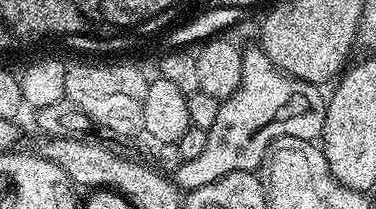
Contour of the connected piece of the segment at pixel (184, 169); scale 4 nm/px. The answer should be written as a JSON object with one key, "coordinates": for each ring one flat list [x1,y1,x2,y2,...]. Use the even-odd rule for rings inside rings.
{"coordinates":[[249,48,243,50,243,59,241,60,241,84,231,94,231,97,222,99,219,111,217,112,217,120,213,120,213,124,207,131,207,139,205,140,205,149,201,151,201,156,197,156,193,160,188,162,182,162,180,167,173,174,173,181,180,191,190,192,201,188,205,184,211,184,213,180,221,180,221,176,226,174,232,174,234,170,245,170,248,172,255,172,264,165,265,155,272,142,277,138,300,138,306,142,318,139,323,133,323,125,325,124,325,116,327,115,327,107,325,105,325,94,322,94,318,85,302,82,296,78,290,78,289,75,284,74,282,70,275,69,275,66,269,60,269,56,265,56,265,52,261,48,254,48,255,50,249,50]]}

